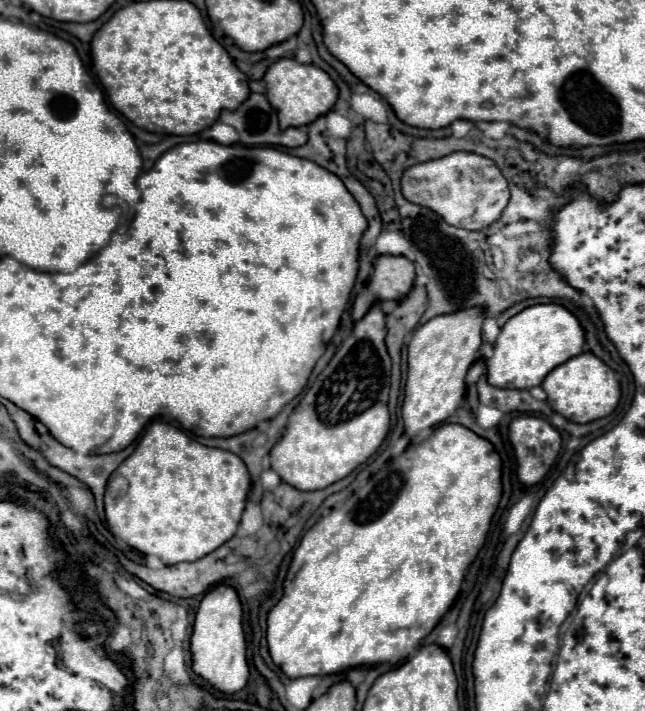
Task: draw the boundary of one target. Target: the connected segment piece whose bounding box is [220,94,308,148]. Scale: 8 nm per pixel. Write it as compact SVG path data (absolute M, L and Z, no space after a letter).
M250 94L238 110L224 110L220 114L220 122L236 128L240 140L236 144L296 148L308 140L306 128L280 130L276 110L262 94Z

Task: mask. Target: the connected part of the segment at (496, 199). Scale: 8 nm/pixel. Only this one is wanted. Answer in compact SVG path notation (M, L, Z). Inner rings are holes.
M454 152L450 156L416 164L402 174L402 194L406 200L438 212L448 224L480 230L494 224L508 206L508 184L496 164L480 154Z

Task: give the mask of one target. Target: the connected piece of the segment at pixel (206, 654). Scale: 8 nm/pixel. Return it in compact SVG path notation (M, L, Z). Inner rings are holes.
M220 584L204 596L196 612L190 644L192 644L192 670L200 674L204 680L208 680L214 688L232 694L246 686L250 670L246 660L246 636L242 630L242 604L232 586Z

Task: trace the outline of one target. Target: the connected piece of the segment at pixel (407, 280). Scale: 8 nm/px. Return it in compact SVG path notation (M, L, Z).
M378 256L374 264L374 278L364 294L358 294L352 306L354 320L360 320L368 308L378 300L400 300L414 284L414 262L404 256Z

